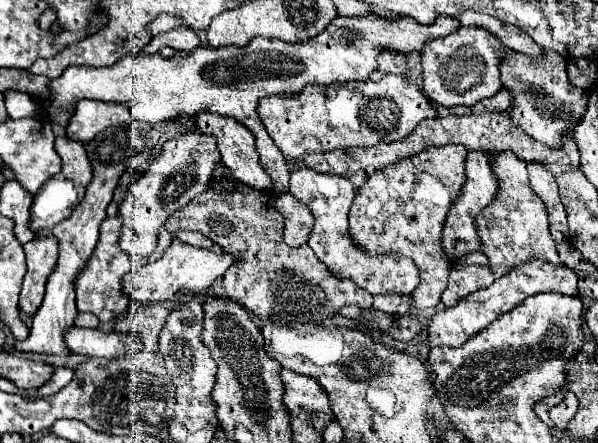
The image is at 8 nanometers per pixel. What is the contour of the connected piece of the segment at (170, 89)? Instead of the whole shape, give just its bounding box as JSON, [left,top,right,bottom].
[42,16,462,194]

